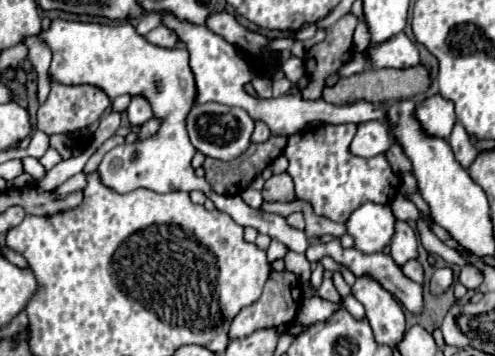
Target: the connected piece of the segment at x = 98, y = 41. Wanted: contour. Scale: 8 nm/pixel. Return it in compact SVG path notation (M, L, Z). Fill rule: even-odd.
M52 19L46 31L38 35L54 53L50 75L52 79L64 85L96 85L104 89L110 99L118 95L142 95L150 107L152 117L160 121L158 131L142 143L132 145L118 145L110 149L98 173L110 189L118 193L126 193L138 187L152 189L156 193L170 193L170 191L204 191L210 197L218 211L228 213L238 225L254 227L258 233L268 233L272 239L278 239L288 249L296 253L304 253L308 247L308 239L302 231L296 231L286 225L286 219L280 215L264 213L262 209L248 207L240 197L220 197L212 193L210 185L194 175L190 165L196 147L190 143L186 131L186 117L190 109L196 105L196 81L194 73L188 65L188 51L184 47L164 49L148 43L130 23L82 23L82 21L66 21L66 19Z

